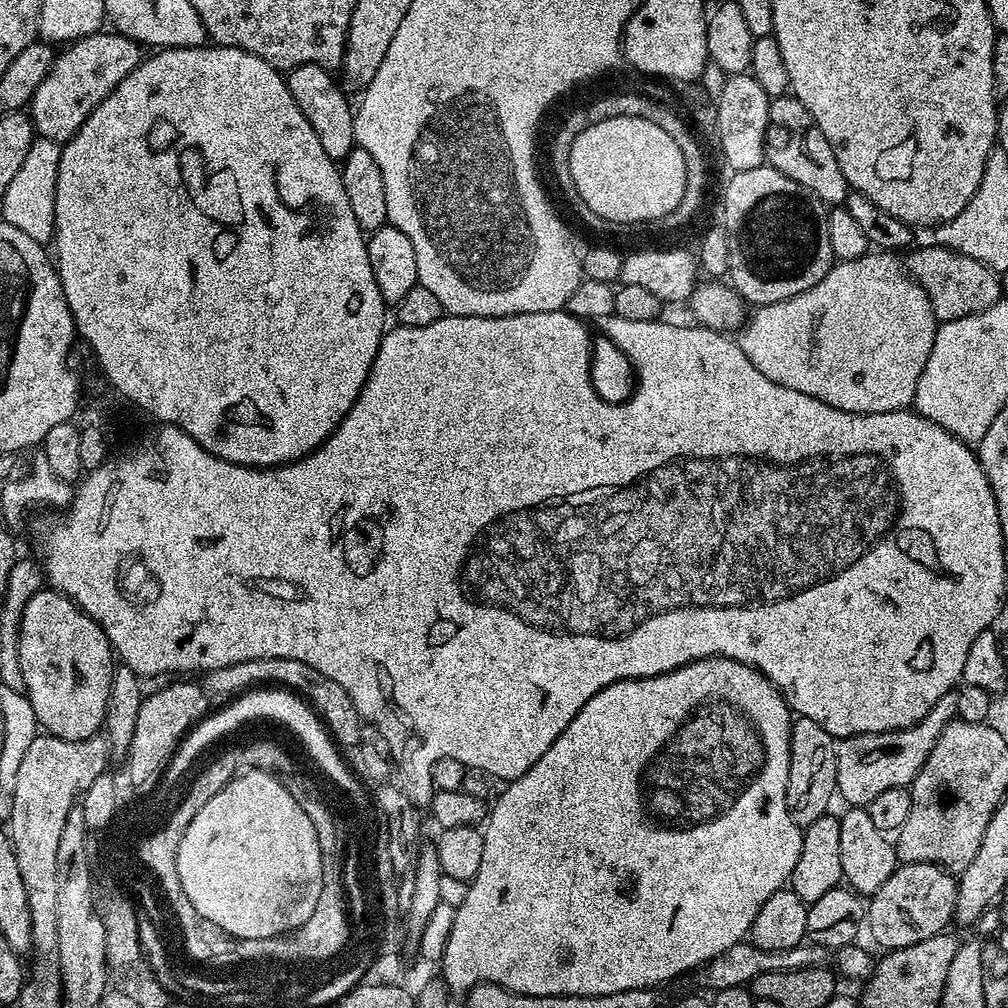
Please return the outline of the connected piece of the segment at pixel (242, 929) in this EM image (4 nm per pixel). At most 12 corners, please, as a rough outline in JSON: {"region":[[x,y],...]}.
{"region":[[268,770],[211,796],[175,845],[203,918],[242,939],[302,926],[314,822]]}

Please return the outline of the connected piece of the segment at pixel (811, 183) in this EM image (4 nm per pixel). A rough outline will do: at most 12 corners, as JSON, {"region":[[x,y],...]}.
{"region":[[791,94],[769,103],[767,167],[824,206],[848,183],[814,118]]}

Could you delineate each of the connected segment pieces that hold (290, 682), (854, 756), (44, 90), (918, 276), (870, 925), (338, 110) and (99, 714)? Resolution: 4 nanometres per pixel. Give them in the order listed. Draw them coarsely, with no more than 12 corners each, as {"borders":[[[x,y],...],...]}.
{"borders":[[[262,658],[207,673],[232,698],[267,682],[303,697],[337,745],[362,740],[350,694],[294,658]],[[951,689],[907,728],[836,745],[836,789],[865,807],[911,785],[957,717]],[[115,30],[81,36],[32,95],[37,137],[66,142],[140,65]],[[939,242],[907,253],[906,271],[937,321],[1002,299],[1000,276]],[[901,863],[866,904],[881,949],[953,921],[957,877]],[[310,63],[286,79],[322,150],[343,162],[354,108],[329,69]],[[55,590],[28,599],[18,662],[36,723],[101,731],[114,653]]]}

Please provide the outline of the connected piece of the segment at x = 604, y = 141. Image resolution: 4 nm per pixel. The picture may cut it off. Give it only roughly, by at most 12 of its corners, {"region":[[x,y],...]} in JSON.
{"region":[[641,116],[593,119],[573,184],[618,226],[663,221],[686,186],[678,142]]}

